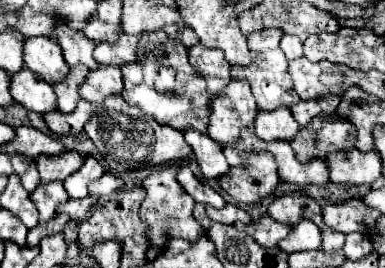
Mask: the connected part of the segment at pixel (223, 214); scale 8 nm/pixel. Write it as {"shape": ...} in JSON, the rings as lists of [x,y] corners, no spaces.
{"shape":[[[226,204],[224,208],[214,208],[214,206],[206,206],[206,214],[210,220],[220,222],[220,224],[236,224],[236,222],[244,222],[248,224],[252,218],[248,216],[248,212],[244,212],[238,206]]]}

